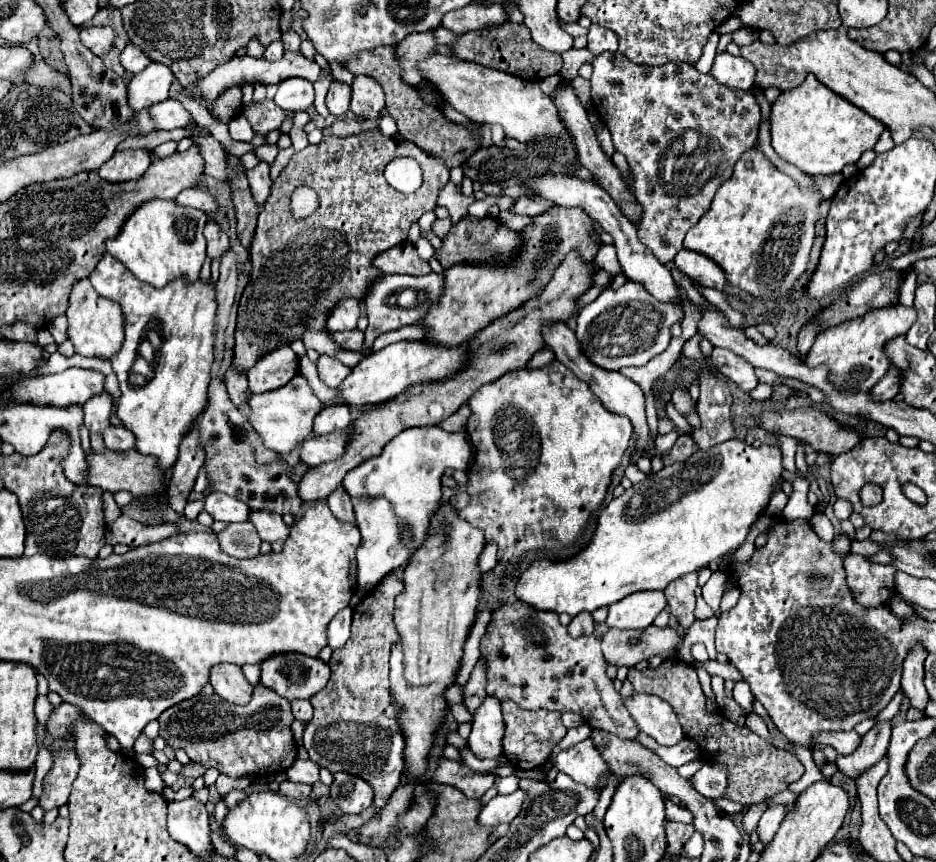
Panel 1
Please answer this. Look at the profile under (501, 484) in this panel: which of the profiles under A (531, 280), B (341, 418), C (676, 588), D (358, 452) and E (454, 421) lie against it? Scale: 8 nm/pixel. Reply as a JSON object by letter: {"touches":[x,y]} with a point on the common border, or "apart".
{"A":"apart","B":"apart","C":"apart","D":{"touches":[493,381]},"E":{"touches":[468,417]}}

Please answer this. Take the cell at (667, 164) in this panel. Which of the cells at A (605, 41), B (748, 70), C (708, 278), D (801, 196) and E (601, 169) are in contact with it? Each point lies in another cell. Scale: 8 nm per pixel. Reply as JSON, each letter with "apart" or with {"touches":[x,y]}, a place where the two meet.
{"A":{"touches":[605,52]},"B":{"touches":[726,85]},"C":{"touches":[677,253]},"D":{"touches":[714,195]},"E":{"touches":[639,205]}}

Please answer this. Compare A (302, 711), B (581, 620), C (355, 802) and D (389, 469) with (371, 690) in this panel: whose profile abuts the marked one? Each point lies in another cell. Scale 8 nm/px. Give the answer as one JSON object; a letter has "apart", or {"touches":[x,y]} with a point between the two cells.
{"A":{"touches":[312,711]},"B":"apart","C":{"touches":[359,777]},"D":{"touches":[379,582]}}

